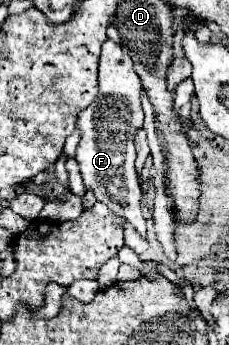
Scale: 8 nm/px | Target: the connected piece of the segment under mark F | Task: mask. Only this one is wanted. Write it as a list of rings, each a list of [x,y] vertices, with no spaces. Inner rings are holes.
[[[112,39],[102,45],[98,87],[98,97],[78,113],[76,127],[80,131],[80,143],[76,149],[76,161],[80,165],[86,189],[94,191],[96,201],[112,209],[126,207],[128,211],[122,211],[122,215],[130,217],[140,211],[142,199],[140,179],[134,169],[134,133],[138,127],[142,127],[144,121],[144,111],[140,105],[142,83],[132,67],[132,59]]]

